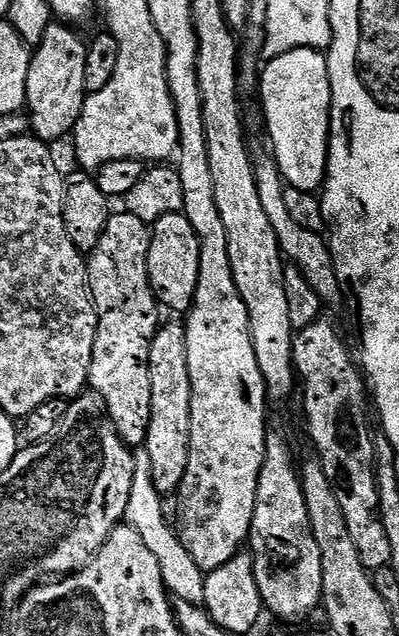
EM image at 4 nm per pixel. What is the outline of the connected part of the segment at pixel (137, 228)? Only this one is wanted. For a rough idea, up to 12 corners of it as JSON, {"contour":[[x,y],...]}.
{"contour":[[115,213],[87,259],[101,309],[89,387],[132,449],[147,442],[161,308],[151,233]]}

